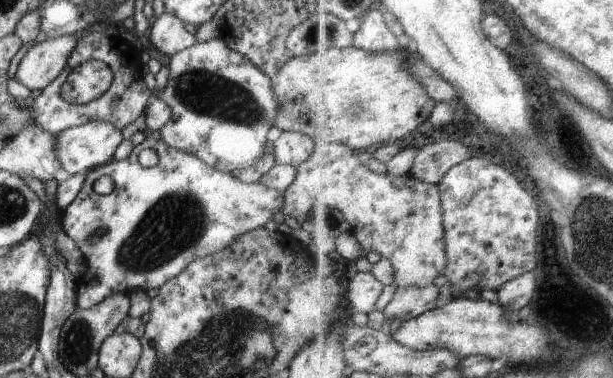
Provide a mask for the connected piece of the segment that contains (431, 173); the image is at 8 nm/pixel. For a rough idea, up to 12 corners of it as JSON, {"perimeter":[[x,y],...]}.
{"perimeter":[[443,140],[418,150],[410,175],[440,184],[473,157],[467,145]]}

